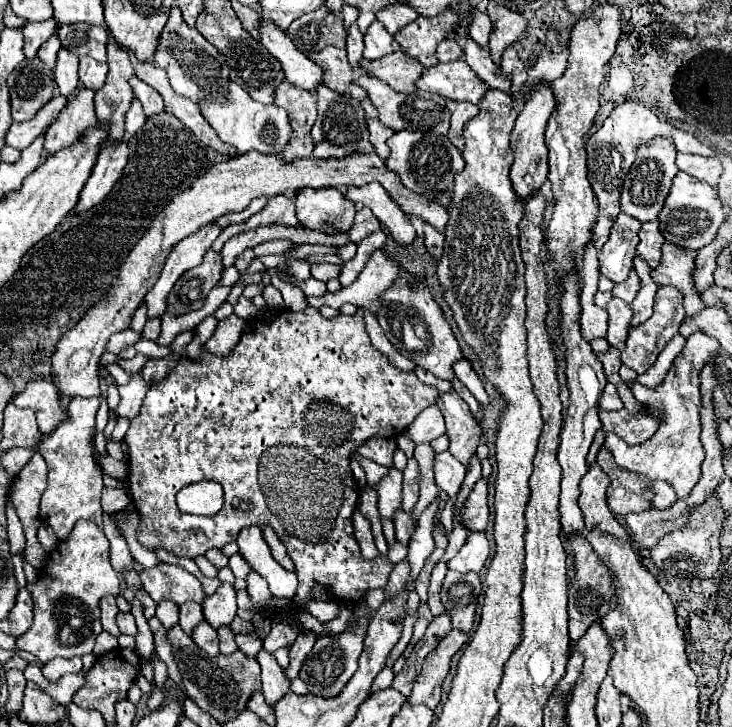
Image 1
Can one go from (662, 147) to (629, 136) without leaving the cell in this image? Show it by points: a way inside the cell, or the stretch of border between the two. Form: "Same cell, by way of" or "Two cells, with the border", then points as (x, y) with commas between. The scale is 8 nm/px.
Two cells, with the border (620, 191), (624, 178), (636, 159), (637, 149), (642, 144), (653, 141), (657, 137), (669, 137), (671, 141), (674, 141), (674, 146), (677, 150)

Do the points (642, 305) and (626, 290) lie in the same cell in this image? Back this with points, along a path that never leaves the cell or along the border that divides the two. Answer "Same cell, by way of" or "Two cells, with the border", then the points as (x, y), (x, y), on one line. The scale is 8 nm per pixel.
Two cells, with the border (630, 305), (634, 301), (634, 298), (638, 295), (638, 292), (641, 288), (640, 277), (638, 276), (636, 269), (633, 267)

